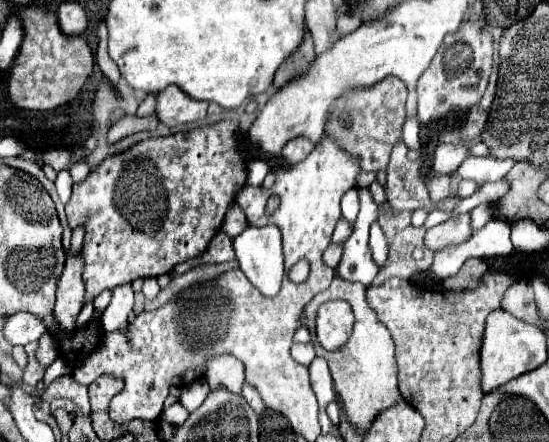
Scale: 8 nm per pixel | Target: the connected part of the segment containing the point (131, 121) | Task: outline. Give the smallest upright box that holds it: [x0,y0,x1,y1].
[108,113,160,143]

